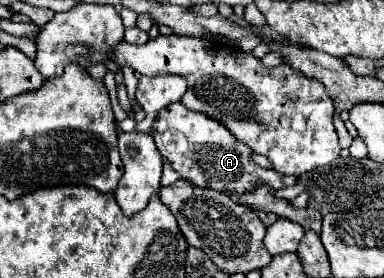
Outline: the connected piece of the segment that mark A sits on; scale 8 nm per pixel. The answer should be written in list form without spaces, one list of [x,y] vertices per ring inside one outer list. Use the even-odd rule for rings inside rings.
[[[175,102],[175,104],[171,104],[159,112],[159,118],[153,124],[151,136],[153,136],[161,156],[171,162],[173,170],[177,170],[181,178],[185,178],[191,184],[201,186],[201,188],[211,188],[211,190],[219,190],[219,192],[221,190],[247,192],[247,190],[253,190],[259,182],[269,184],[275,190],[297,184],[295,176],[283,176],[275,170],[259,168],[251,160],[251,150],[245,144],[237,142],[225,126],[219,126],[219,122],[211,120],[205,114],[199,114],[199,112],[185,108],[181,102]],[[197,152],[199,154],[205,152],[205,158],[201,156],[197,160],[195,158]]]

